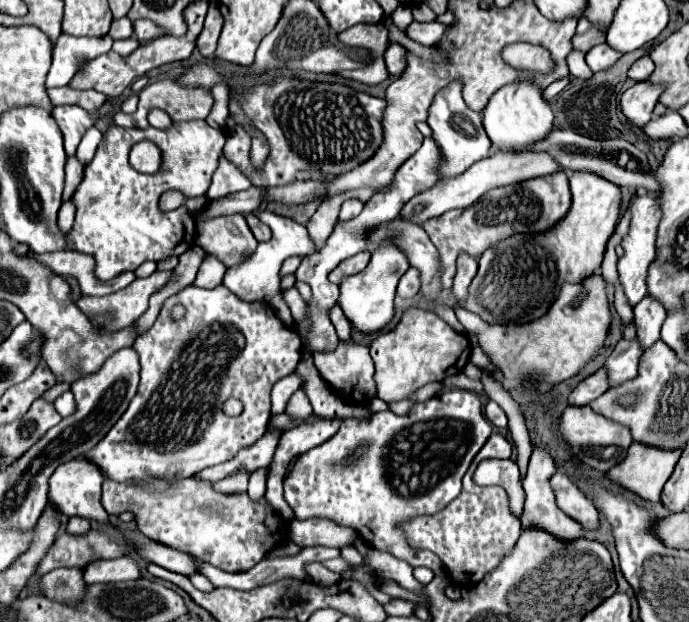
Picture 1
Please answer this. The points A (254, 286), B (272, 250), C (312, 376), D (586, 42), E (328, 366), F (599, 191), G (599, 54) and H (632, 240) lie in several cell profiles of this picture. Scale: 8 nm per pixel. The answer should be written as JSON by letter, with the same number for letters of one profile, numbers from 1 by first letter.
{"A":1,"B":1,"C":2,"D":3,"E":4,"F":5,"G":6,"H":7}

